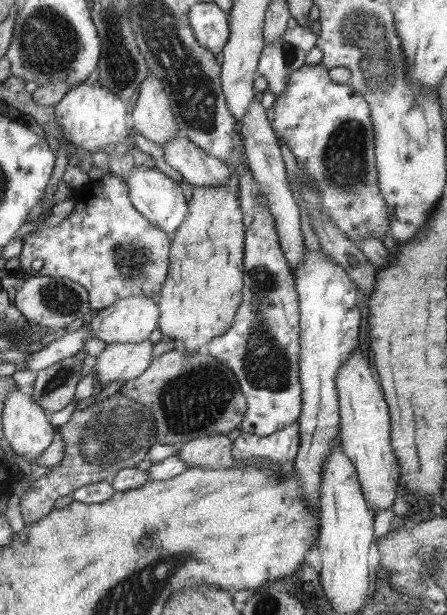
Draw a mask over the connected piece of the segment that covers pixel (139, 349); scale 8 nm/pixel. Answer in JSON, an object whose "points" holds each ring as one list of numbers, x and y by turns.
{"points":[[147,340,139,344,115,344,106,345,103,351,97,355,95,379,104,387,114,380,133,380,145,373,152,365,152,356,155,344]]}

